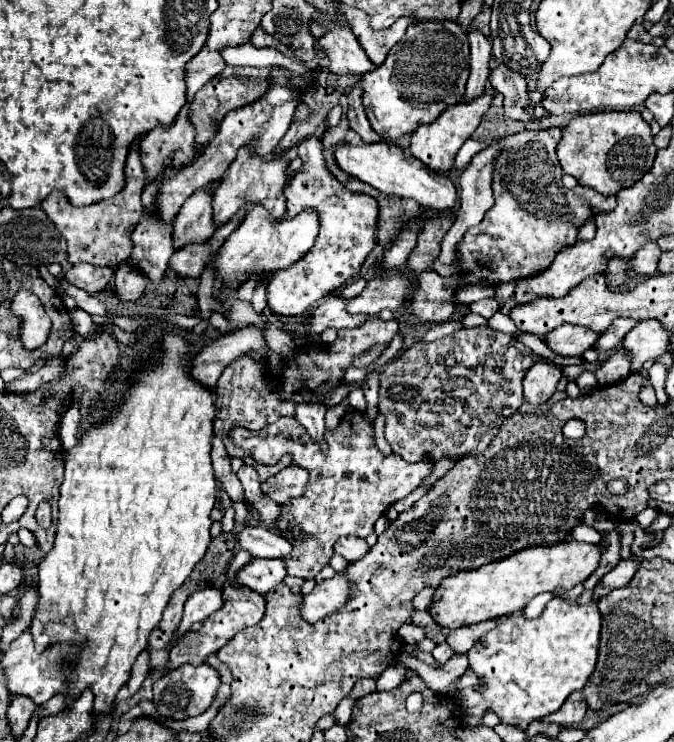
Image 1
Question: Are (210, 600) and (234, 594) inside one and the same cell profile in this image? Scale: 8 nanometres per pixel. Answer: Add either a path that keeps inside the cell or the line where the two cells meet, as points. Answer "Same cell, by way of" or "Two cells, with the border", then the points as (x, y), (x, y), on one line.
Two cells, with the border (202, 622), (219, 611), (224, 605), (221, 587)

